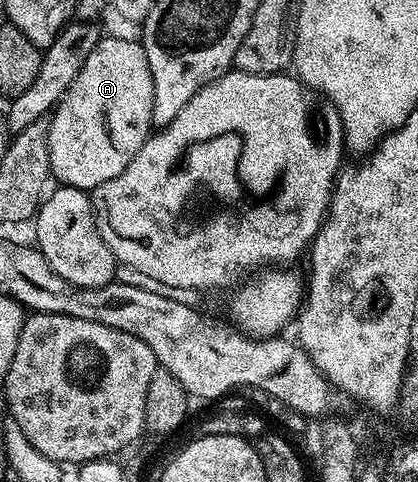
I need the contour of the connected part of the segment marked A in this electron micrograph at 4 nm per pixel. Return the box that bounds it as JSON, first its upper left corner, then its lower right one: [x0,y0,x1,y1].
[48,37,153,192]

